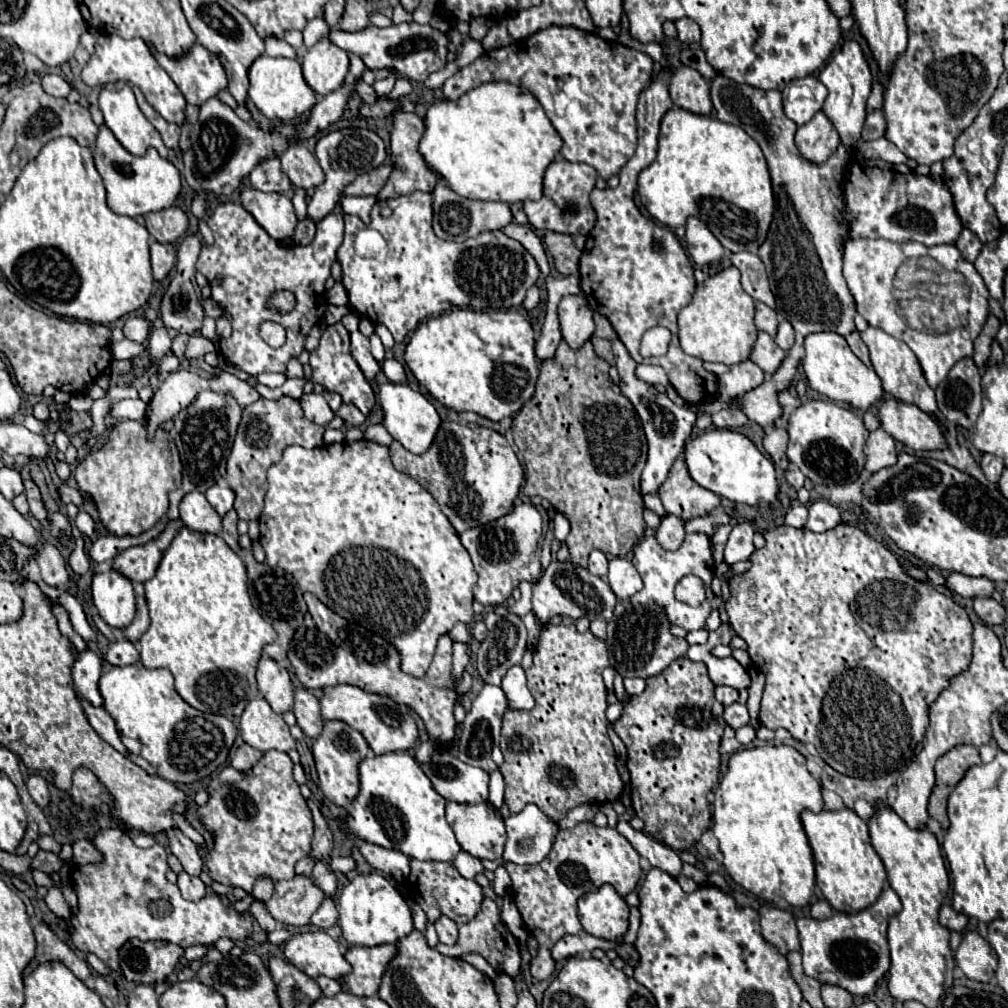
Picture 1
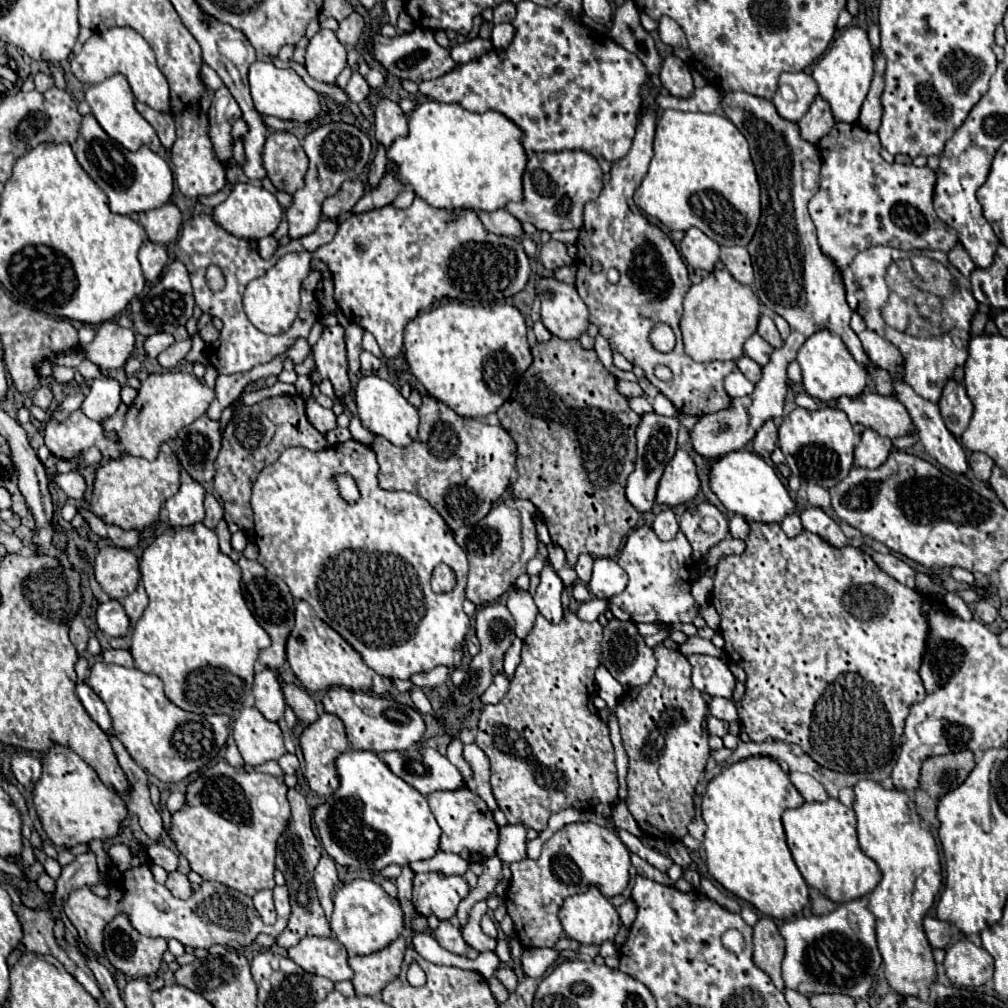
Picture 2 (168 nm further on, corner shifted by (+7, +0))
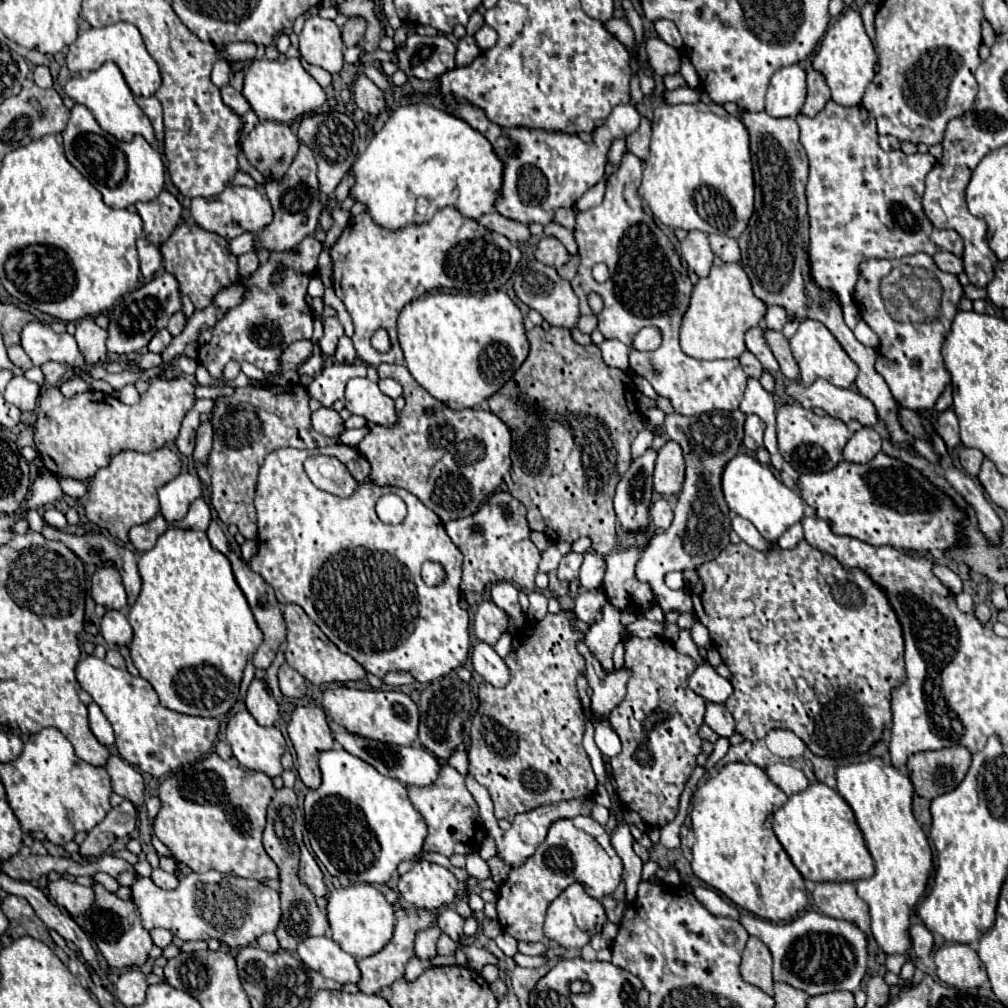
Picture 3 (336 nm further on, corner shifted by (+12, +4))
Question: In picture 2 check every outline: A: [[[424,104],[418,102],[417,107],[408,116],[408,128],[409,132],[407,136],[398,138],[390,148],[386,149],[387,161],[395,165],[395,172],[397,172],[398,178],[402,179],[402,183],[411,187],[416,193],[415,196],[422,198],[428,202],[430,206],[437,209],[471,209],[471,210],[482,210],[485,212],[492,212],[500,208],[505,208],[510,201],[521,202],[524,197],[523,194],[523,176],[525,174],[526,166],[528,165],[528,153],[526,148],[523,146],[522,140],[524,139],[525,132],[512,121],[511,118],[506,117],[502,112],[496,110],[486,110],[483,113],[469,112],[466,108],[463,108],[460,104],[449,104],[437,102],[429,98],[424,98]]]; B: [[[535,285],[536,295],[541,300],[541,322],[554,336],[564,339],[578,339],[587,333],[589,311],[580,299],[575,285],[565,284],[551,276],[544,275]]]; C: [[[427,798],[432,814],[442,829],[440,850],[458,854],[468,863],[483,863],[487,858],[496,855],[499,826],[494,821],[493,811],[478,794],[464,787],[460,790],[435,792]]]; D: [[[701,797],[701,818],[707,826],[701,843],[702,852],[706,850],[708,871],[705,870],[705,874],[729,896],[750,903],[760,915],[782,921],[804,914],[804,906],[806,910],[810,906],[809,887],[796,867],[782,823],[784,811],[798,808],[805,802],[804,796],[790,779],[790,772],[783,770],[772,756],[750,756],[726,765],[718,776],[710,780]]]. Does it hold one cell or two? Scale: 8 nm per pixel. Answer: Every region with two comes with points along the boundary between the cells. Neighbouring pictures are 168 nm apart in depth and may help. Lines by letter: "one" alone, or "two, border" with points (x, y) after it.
A: one
B: one
C: one
D: one

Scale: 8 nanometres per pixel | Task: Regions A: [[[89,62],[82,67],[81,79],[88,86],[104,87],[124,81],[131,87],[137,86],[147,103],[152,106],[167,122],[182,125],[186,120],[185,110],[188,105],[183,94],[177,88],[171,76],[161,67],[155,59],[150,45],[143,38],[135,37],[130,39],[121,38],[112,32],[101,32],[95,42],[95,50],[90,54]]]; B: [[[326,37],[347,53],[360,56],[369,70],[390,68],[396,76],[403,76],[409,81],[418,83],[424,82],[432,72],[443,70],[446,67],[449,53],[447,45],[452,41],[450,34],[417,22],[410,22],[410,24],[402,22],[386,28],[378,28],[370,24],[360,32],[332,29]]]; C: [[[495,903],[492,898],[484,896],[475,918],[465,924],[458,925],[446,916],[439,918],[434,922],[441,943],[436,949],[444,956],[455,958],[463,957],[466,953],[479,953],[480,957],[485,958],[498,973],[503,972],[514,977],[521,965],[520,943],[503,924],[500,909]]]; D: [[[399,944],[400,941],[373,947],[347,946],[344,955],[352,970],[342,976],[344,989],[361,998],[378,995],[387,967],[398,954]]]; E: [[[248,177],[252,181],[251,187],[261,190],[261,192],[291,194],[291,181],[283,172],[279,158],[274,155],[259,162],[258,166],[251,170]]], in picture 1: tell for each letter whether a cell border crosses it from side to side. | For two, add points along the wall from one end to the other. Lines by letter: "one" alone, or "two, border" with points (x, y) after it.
A: one
B: one
C: two, border (458, 925), (455, 943), (450, 945), (441, 944)
D: one
E: one

